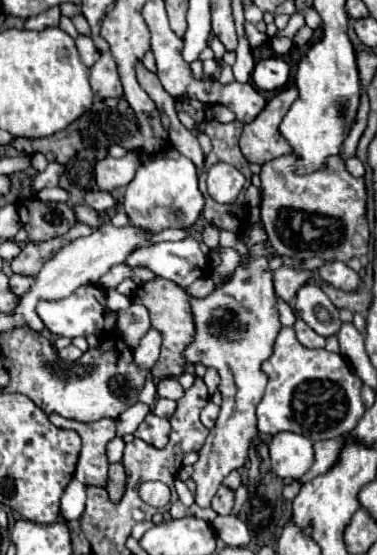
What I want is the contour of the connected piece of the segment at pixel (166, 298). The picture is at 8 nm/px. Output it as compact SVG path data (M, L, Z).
M158 278L154 282L146 282L146 284L138 286L138 290L132 296L132 302L148 308L152 328L162 336L162 352L160 352L158 362L152 368L154 378L160 380L160 378L170 378L172 374L182 374L186 370L182 350L192 340L192 334L194 334L194 320L192 320L190 306L188 306L188 294L178 284Z

